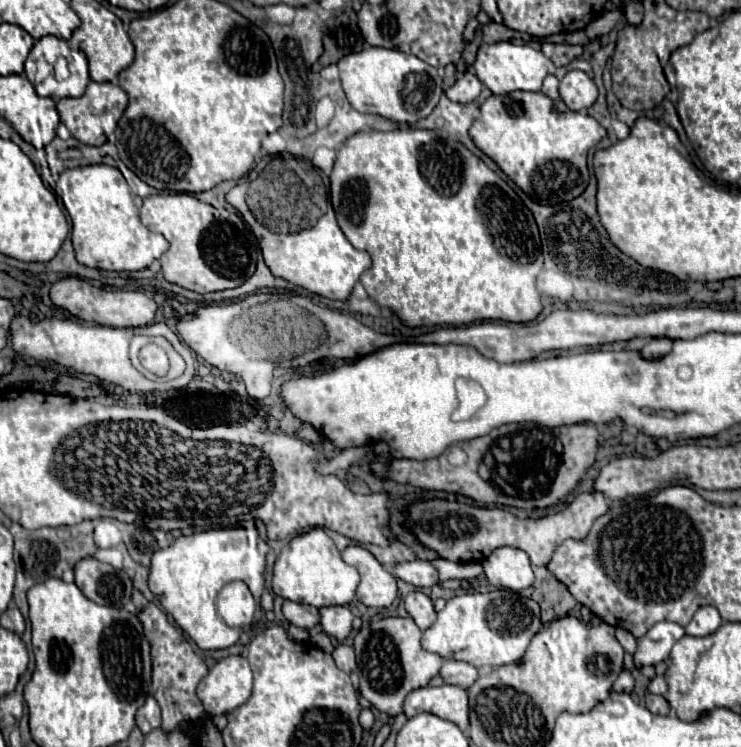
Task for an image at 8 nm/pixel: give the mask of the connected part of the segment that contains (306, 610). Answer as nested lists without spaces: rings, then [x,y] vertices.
[[[284,600],[282,612],[284,612],[286,620],[292,622],[294,626],[298,626],[298,628],[312,628],[320,622],[318,610],[314,606],[308,606],[308,604],[298,604],[298,602]]]

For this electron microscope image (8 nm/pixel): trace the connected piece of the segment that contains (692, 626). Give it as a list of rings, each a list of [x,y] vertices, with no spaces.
[[[700,606],[692,618],[692,622],[686,626],[686,634],[690,636],[708,636],[718,630],[722,624],[722,618],[714,606]]]

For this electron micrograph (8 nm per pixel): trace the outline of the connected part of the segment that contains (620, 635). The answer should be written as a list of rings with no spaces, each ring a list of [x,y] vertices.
[[[616,628],[615,636],[624,651],[633,655],[637,646],[636,638],[630,632],[622,628]]]

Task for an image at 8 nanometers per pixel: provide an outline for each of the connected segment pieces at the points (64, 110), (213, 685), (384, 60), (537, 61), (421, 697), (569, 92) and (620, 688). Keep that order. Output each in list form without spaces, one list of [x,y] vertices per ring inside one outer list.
[[[90,82],[84,96],[62,98],[56,102],[60,120],[70,130],[70,134],[82,144],[92,144],[92,146],[100,146],[106,142],[106,138],[116,130],[116,124],[122,112],[126,110],[126,106],[128,106],[126,92],[112,82]]]
[[[226,656],[208,670],[198,684],[200,700],[208,716],[228,714],[242,706],[252,692],[252,670],[244,656]]]
[[[370,46],[358,54],[344,56],[338,62],[338,68],[348,102],[364,114],[380,114],[394,122],[414,124],[426,118],[442,96],[442,78],[436,68],[400,50]]]
[[[511,41],[496,42],[496,44],[482,44],[476,54],[474,70],[480,82],[492,90],[492,94],[508,94],[514,90],[528,90],[528,92],[538,92],[544,78],[548,74],[555,74],[557,68],[550,62],[539,47],[538,43],[525,43],[522,46]]]
[[[424,686],[410,692],[404,700],[404,714],[430,712],[454,722],[460,730],[468,730],[468,694],[460,686]]]
[[[570,70],[560,80],[560,96],[570,110],[588,110],[598,98],[598,88],[582,70]]]
[[[622,670],[620,676],[616,678],[616,684],[612,686],[614,692],[632,692],[634,690],[634,676],[630,670]]]

